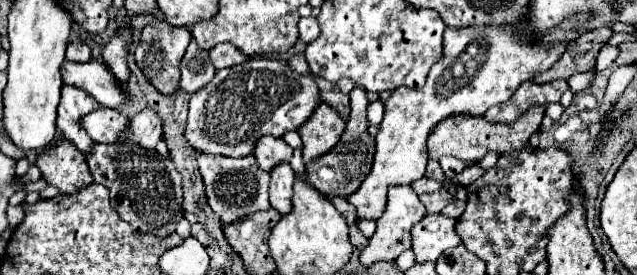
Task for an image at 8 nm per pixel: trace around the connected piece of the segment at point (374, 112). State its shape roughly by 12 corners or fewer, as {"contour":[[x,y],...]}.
{"contour":[[381,99],[369,105],[367,119],[379,125],[385,115],[385,103]]}

